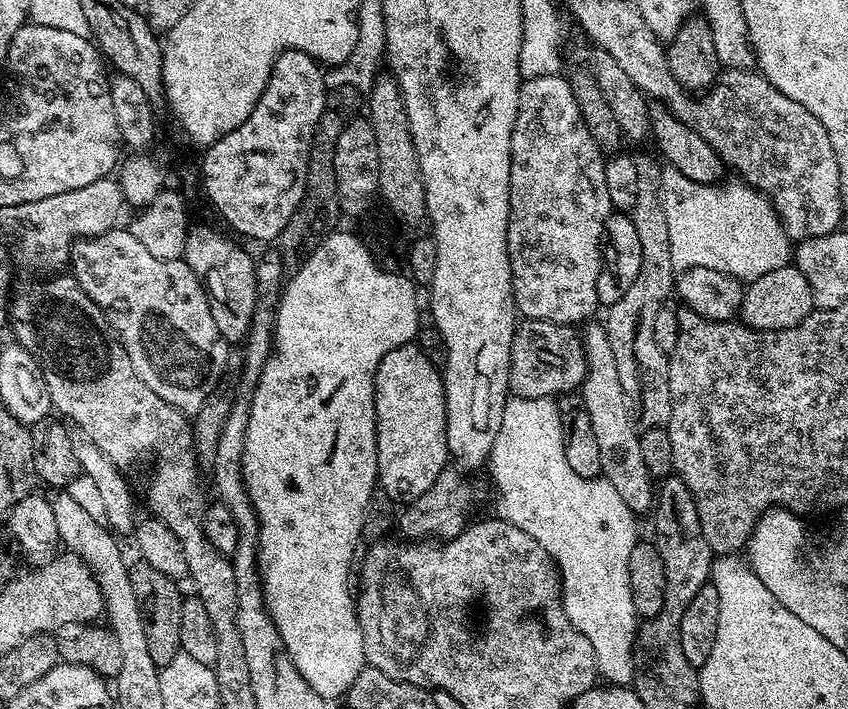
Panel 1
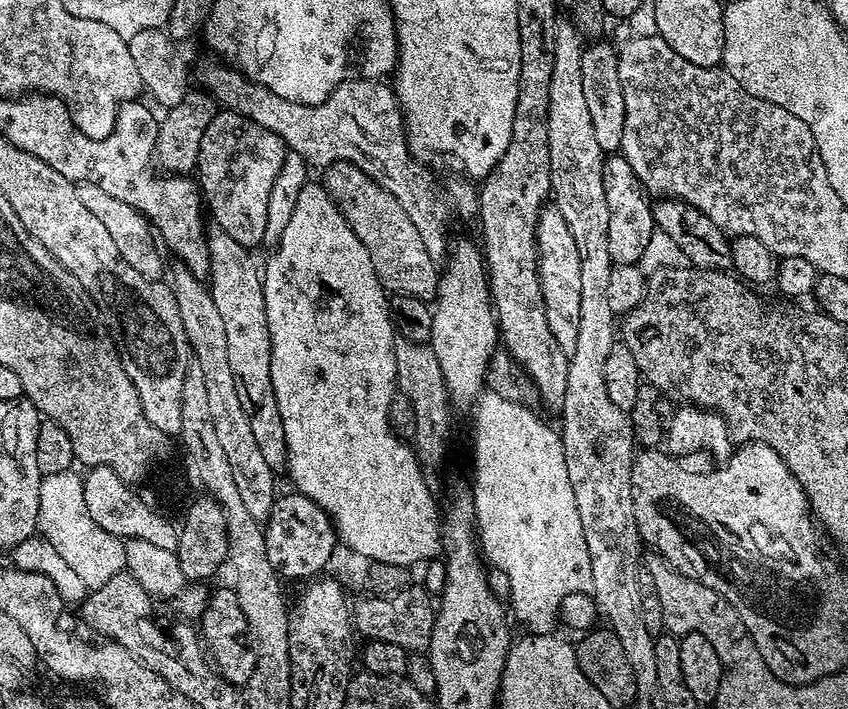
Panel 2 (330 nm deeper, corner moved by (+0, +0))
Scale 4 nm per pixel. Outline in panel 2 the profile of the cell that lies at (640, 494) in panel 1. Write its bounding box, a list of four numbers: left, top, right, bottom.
[643,554,745,654]

